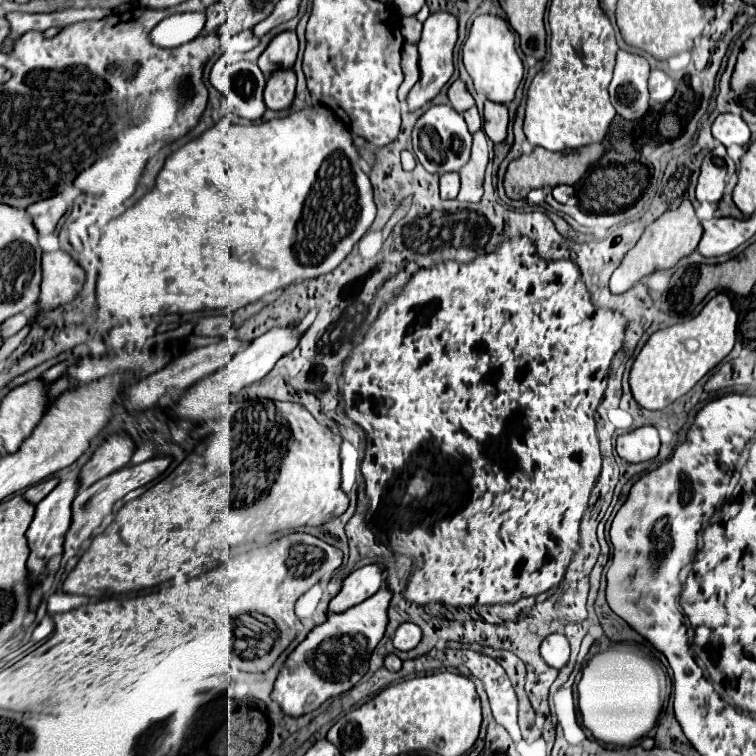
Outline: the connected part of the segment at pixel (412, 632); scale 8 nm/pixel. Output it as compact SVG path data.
M404 623L404 625L398 627L398 631L396 631L392 641L394 641L394 647L398 651L410 651L420 643L420 639L422 639L420 627L414 625L414 623Z

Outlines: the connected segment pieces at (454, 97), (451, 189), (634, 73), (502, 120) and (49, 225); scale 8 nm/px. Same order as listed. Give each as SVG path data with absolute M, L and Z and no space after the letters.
M456 79L456 81L450 85L448 97L450 97L452 107L454 107L458 113L464 113L466 109L474 107L474 99L472 99L472 95L468 93L468 89L466 89L466 85L464 85L462 79Z
M444 173L440 177L440 197L442 199L456 199L458 189L460 189L458 173Z
M618 51L610 99L618 115L626 121L640 119L648 111L648 73L650 65L644 57Z
M486 101L484 105L484 133L494 141L502 143L508 129L508 109L504 105Z
M54 195L54 197L48 197L44 201L38 201L38 203L32 203L30 207L26 207L26 211L32 217L34 227L38 229L40 235L52 233L60 221L60 217L66 213L66 209L68 209L68 203L62 199L62 195Z

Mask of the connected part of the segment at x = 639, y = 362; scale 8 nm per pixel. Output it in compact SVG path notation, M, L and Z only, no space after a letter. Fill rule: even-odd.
M718 293L716 297L712 297L706 307L700 311L700 315L684 319L672 326L656 331L648 343L642 347L640 355L636 357L634 365L632 365L632 373L630 373L630 387L632 387L632 395L636 399L636 403L644 409L650 411L660 411L664 407L668 407L670 403L674 403L676 399L680 399L682 395L686 395L710 369L714 369L734 347L737 340L737 329L739 324L739 315L734 311L730 299L724 293ZM688 339L698 341L698 349L696 351L688 351L684 345Z

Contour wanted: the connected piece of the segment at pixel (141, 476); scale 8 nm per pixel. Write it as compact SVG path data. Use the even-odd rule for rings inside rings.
M154 457L154 459L148 459L140 465L124 467L120 471L96 481L88 489L80 489L74 503L72 503L72 525L70 525L70 529L66 533L66 541L64 541L64 561L68 561L72 555L76 555L76 551L80 547L78 543L86 541L92 535L92 531L100 525L100 521L112 511L116 501L120 501L126 493L130 493L138 487L144 487L144 485L152 483L154 479L158 479L170 467L170 463L172 463L172 457Z

